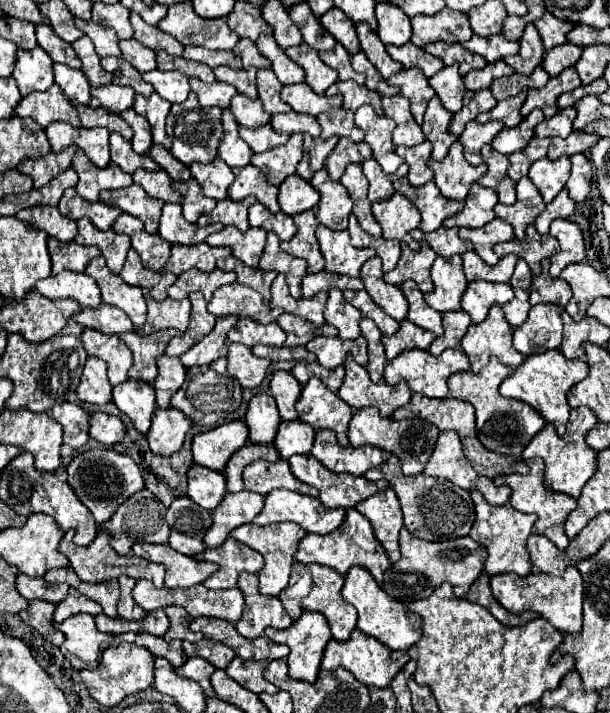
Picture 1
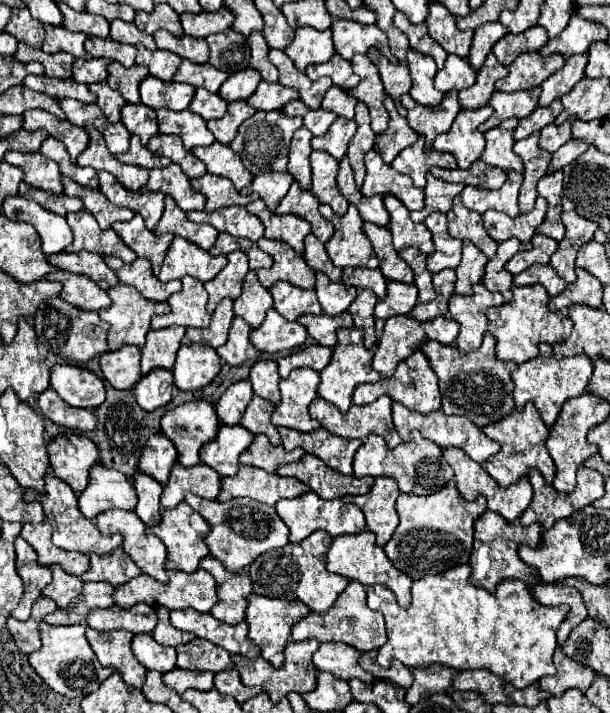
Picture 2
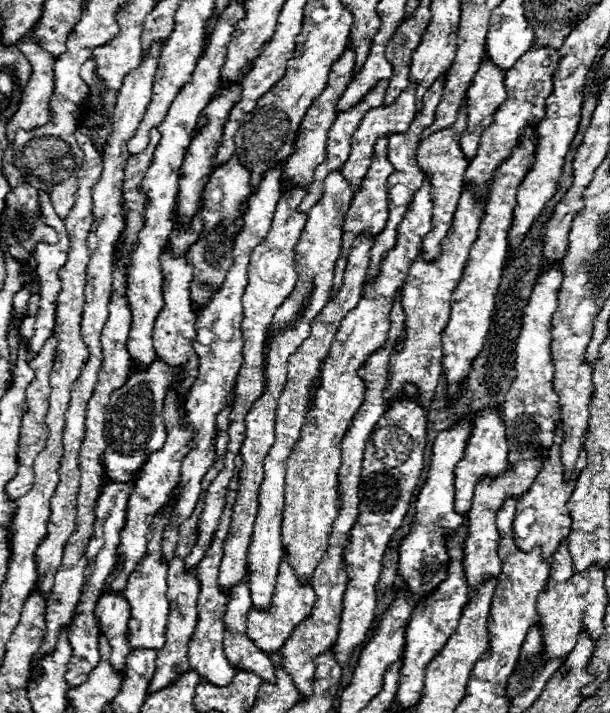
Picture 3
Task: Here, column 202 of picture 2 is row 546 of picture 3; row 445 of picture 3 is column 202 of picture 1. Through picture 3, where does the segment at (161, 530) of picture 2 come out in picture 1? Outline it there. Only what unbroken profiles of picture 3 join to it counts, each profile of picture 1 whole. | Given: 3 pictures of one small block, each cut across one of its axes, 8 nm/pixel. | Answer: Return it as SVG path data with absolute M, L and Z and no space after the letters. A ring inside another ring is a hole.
M228 538L220 548L206 550L206 552L198 554L196 558L198 560L206 560L206 562L214 562L214 564L220 566L218 572L214 572L204 582L204 586L208 586L212 590L232 588L232 586L236 586L238 576L242 572L258 574L260 568L264 566L264 558L256 550L240 544L234 538Z

